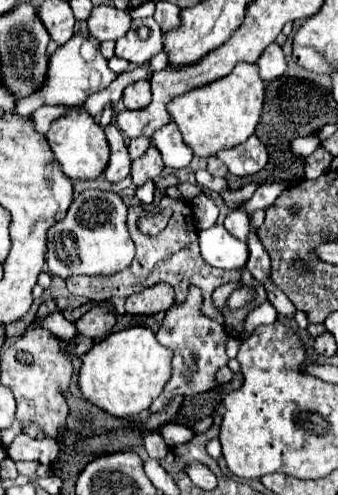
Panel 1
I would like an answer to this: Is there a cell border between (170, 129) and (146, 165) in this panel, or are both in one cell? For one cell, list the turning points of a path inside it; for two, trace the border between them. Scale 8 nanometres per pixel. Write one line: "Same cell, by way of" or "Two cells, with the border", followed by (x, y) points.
Two cells, with the border (153, 146), (156, 146), (158, 148), (158, 151), (162, 156), (162, 161), (164, 162), (166, 171)

